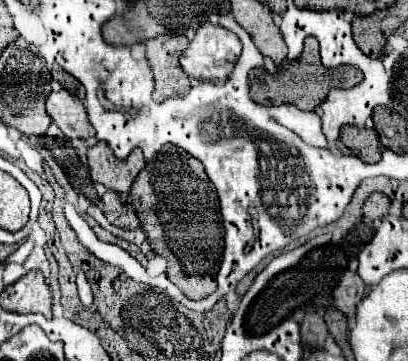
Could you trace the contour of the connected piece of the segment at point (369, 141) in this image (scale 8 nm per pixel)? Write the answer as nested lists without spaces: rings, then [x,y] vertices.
[[[346,125],[346,127],[342,127],[340,141],[352,151],[352,155],[362,159],[364,163],[378,163],[380,161],[382,147],[378,141],[378,133],[374,129]]]

